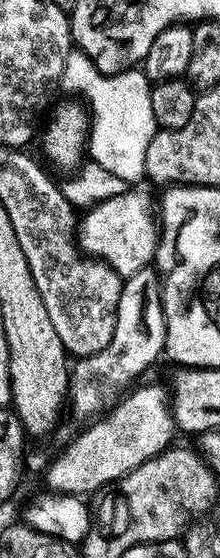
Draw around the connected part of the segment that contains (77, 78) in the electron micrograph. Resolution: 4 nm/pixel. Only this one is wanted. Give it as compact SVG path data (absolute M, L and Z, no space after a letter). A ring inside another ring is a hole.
M80 49L70 50L59 80L62 92L82 95L89 102L87 111L91 116L91 126L87 140L88 158L130 185L140 184L137 182L145 179L147 145L151 145L151 137L159 130L155 113L151 113L150 86L150 79L141 69L118 75L103 74Z

